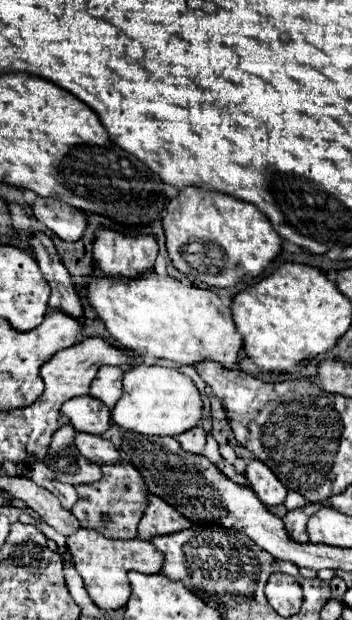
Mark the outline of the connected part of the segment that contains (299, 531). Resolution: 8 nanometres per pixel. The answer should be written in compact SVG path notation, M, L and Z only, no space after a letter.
M307 504L305 508L299 508L299 510L291 510L285 514L283 518L283 524L285 524L285 530L289 534L291 540L299 542L299 544L305 544L307 542L307 534L305 534L305 524L309 520L309 516L313 512L317 512L321 504Z

